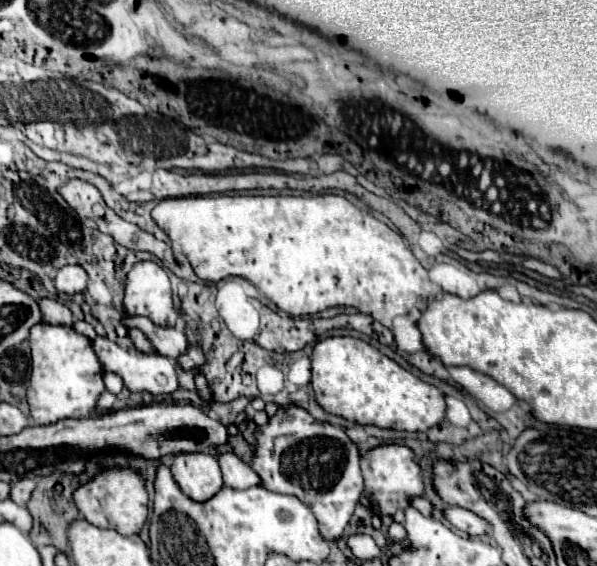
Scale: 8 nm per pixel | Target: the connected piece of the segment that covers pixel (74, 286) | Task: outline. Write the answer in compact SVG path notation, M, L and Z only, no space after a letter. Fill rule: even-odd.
M65 265L59 269L55 277L55 287L59 293L65 295L75 295L83 293L87 287L87 273L81 265Z

